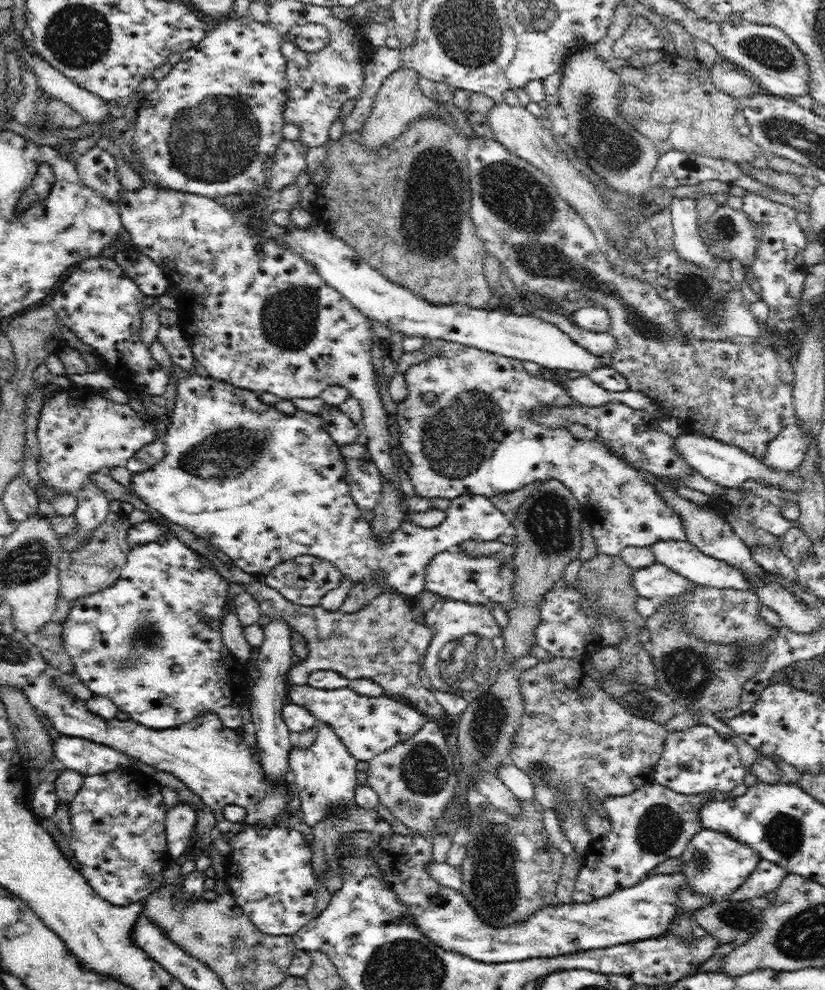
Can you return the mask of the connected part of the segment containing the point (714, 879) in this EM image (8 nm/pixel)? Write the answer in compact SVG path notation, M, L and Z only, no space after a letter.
M709 829L698 832L678 858L681 858L680 873L686 876L686 881L693 892L707 898L717 896L721 900L732 899L736 890L745 884L746 879L761 861L760 855L747 844Z

